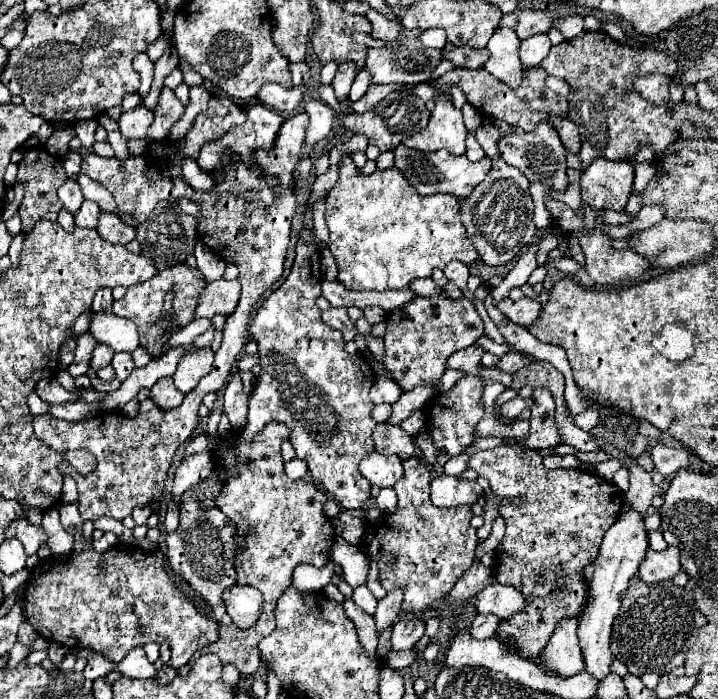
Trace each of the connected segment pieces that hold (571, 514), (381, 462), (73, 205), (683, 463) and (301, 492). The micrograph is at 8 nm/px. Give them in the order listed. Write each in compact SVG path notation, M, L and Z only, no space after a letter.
M501 445L489 451L481 451L469 457L469 467L477 471L479 475L487 477L491 483L493 493L503 499L511 501L515 497L525 499L521 507L513 507L509 503L503 503L499 509L501 517L505 519L505 537L495 549L495 563L493 563L493 573L495 579L503 585L511 585L519 589L525 599L527 607L525 611L513 615L511 619L503 621L497 637L501 641L513 641L519 647L519 653L523 657L535 657L541 649L545 649L549 637L553 635L557 623L563 617L579 617L583 611L583 603L587 599L587 583L581 575L581 569L587 567L589 563L595 561L599 553L599 545L607 533L607 529L617 521L617 513L623 509L623 491L619 499L619 489L617 485L609 483L607 479L599 477L593 471L585 469L545 469L541 463L541 455L535 449L519 449L517 445Z
M373 451L359 465L361 475L377 487L393 487L403 477L401 459L395 455L381 455Z
M67 179L59 189L59 199L65 205L65 209L75 215L79 211L79 205L83 203L83 193L79 189L79 183L73 179Z
M657 443L651 449L651 459L655 463L655 469L665 477L675 475L679 469L687 469L689 465L689 453L685 449L673 449L663 443Z
M269 423L257 437L257 441L241 441L239 431L233 431L229 437L223 437L219 451L215 451L215 463L219 469L229 471L227 483L223 487L223 493L215 499L217 507L235 523L237 533L239 533L239 551L235 557L235 571L237 571L237 583L239 585L249 585L261 591L263 595L263 615L259 623L251 629L239 629L234 625L228 614L225 614L219 623L219 641L211 643L203 649L199 649L193 659L183 665L177 675L187 675L193 661L197 661L203 653L215 653L221 663L231 663L235 665L241 675L251 675L261 667L261 653L259 653L259 641L267 637L275 629L275 605L281 593L291 585L293 571L297 565L307 563L307 565L317 565L323 567L329 561L329 551L335 543L335 531L329 525L327 515L323 513L323 503L327 501L327 495L311 481L311 475L305 475L301 481L293 481L285 475L283 469L283 457L281 457L281 443L283 439L289 439L289 429L283 423Z

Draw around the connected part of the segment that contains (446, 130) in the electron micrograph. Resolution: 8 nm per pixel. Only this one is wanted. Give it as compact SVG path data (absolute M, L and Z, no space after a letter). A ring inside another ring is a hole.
M437 97L437 105L431 113L427 129L401 143L409 149L417 149L425 153L449 149L453 155L463 155L465 137L467 137L467 129L465 129L461 111L455 109L451 101Z

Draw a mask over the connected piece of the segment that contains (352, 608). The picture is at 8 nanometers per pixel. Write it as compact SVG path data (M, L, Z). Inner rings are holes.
M351 599L343 601L343 607L345 607L345 613L347 617L351 617L351 621L355 623L357 631L359 631L359 639L365 647L365 652L370 657L376 656L377 649L377 629L375 629L375 621L369 613L365 613L359 605L355 605Z

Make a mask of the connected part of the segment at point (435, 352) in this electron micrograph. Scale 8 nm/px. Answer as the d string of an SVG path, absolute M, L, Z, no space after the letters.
M441 295L415 297L407 305L393 309L387 317L383 365L401 391L411 391L419 385L437 383L445 373L447 357L459 349L467 349L467 345L473 345L481 335L483 319L467 297L457 301Z

